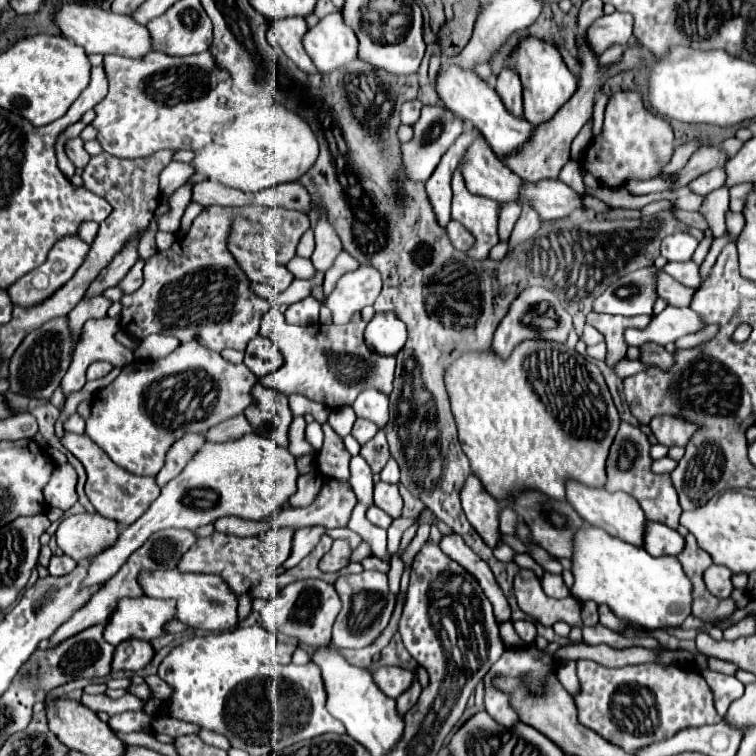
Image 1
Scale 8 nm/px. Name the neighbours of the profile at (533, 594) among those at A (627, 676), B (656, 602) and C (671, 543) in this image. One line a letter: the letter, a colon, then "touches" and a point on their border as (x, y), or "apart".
A: apart
B: touches (575, 597)
C: apart

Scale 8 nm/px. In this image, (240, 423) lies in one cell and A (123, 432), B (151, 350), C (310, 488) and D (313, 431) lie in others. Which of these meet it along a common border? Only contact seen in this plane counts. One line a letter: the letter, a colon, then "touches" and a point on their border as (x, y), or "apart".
A: touches (223, 420)
B: apart
C: apart
D: apart

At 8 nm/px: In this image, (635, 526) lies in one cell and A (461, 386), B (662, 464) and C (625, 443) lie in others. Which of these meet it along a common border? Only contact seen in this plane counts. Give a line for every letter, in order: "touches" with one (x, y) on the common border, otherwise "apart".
A: touches (581, 484)
B: apart
C: touches (633, 498)

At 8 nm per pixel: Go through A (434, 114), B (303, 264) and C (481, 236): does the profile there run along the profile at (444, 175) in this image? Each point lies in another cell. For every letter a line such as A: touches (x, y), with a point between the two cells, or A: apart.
A: touches (443, 155)
B: apart
C: touches (452, 192)

